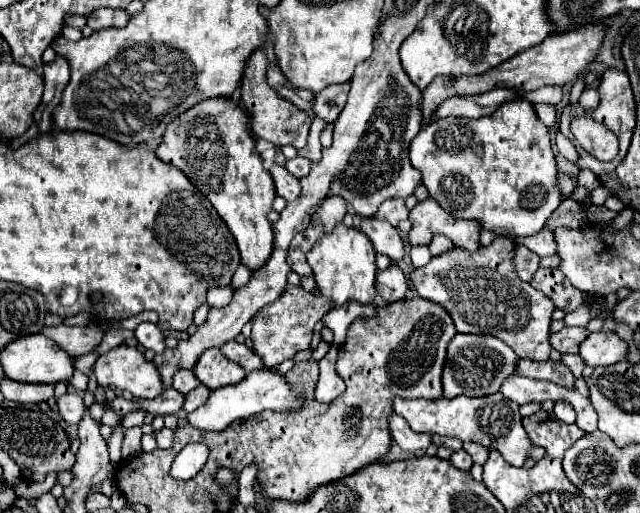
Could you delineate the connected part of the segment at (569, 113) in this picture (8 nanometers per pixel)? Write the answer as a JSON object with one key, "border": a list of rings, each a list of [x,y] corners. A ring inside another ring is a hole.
{"border":[[[576,104],[576,106],[566,106],[564,108],[564,112],[562,112],[562,116],[560,116],[560,132],[570,140],[570,142],[574,142],[574,134],[570,132],[570,122],[574,120],[574,118],[578,118],[578,116],[586,116],[586,112]]]}

